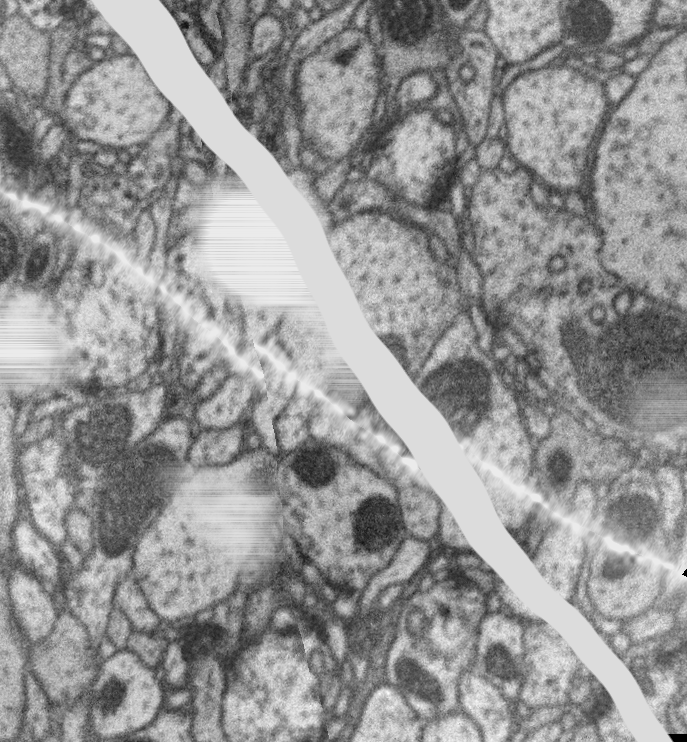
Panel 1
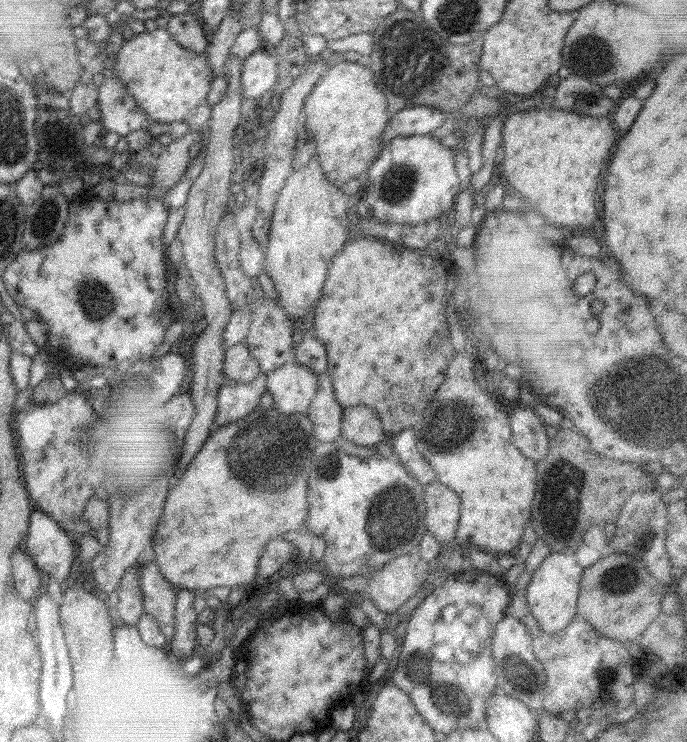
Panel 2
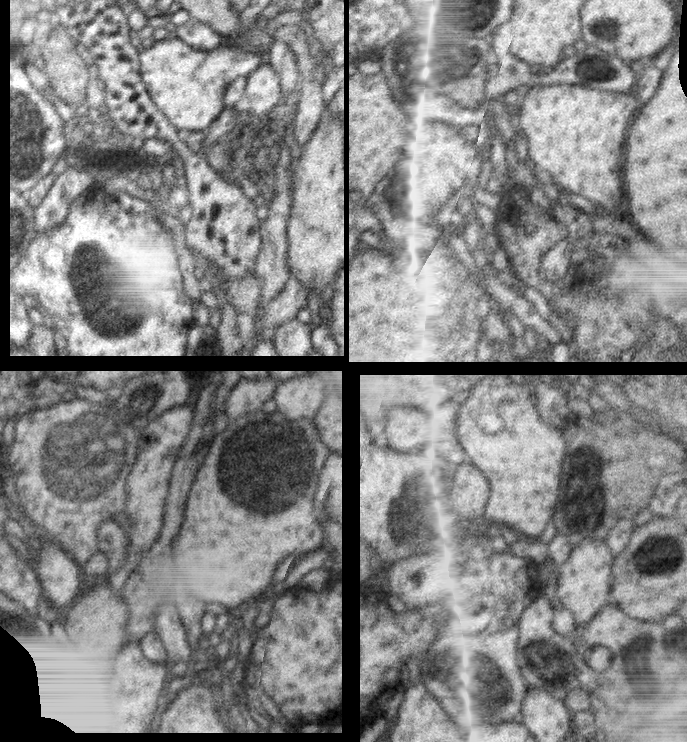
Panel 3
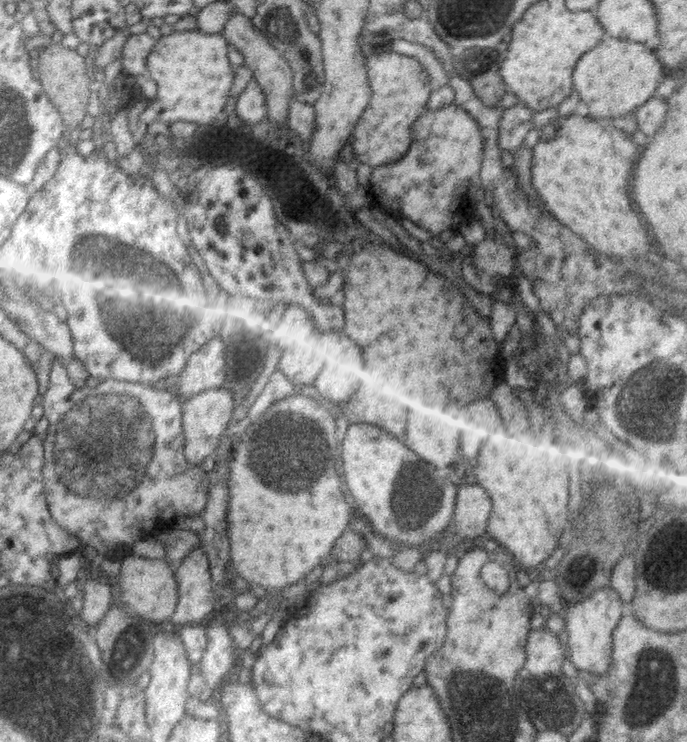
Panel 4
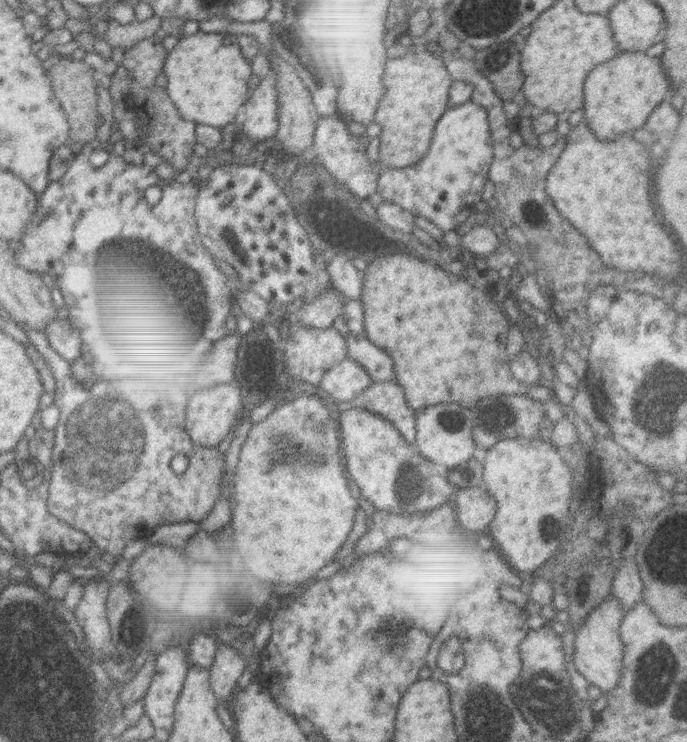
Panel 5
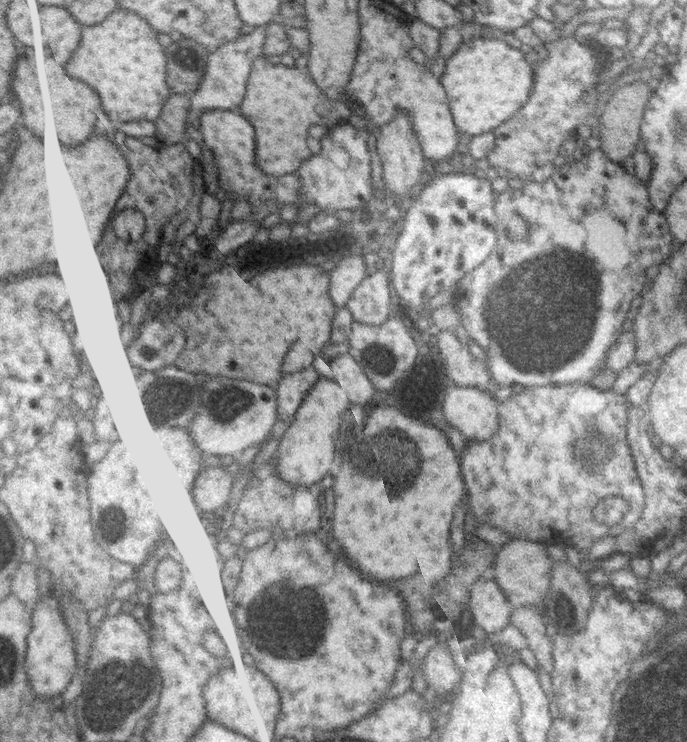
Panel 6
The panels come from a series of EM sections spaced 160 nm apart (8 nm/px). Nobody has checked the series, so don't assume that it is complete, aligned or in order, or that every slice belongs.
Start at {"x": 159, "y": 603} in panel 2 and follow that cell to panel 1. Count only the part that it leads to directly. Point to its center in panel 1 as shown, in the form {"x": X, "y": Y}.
{"x": 129, "y": 599}

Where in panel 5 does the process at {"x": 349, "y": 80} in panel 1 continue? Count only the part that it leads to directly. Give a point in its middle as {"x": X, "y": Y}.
{"x": 418, "y": 87}

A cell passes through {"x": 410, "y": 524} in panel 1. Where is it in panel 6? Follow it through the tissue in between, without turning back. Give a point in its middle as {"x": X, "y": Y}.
{"x": 212, "y": 487}

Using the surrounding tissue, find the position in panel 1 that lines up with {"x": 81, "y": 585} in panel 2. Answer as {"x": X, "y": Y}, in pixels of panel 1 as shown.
{"x": 82, "y": 609}

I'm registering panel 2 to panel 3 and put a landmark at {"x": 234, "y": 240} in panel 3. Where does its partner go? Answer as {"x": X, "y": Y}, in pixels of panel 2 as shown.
{"x": 229, "y": 233}

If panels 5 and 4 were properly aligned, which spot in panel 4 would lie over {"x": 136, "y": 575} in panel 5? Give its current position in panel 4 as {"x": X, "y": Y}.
{"x": 142, "y": 577}

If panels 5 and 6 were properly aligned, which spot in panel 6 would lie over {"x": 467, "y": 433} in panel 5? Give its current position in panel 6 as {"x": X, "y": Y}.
{"x": 236, "y": 415}

